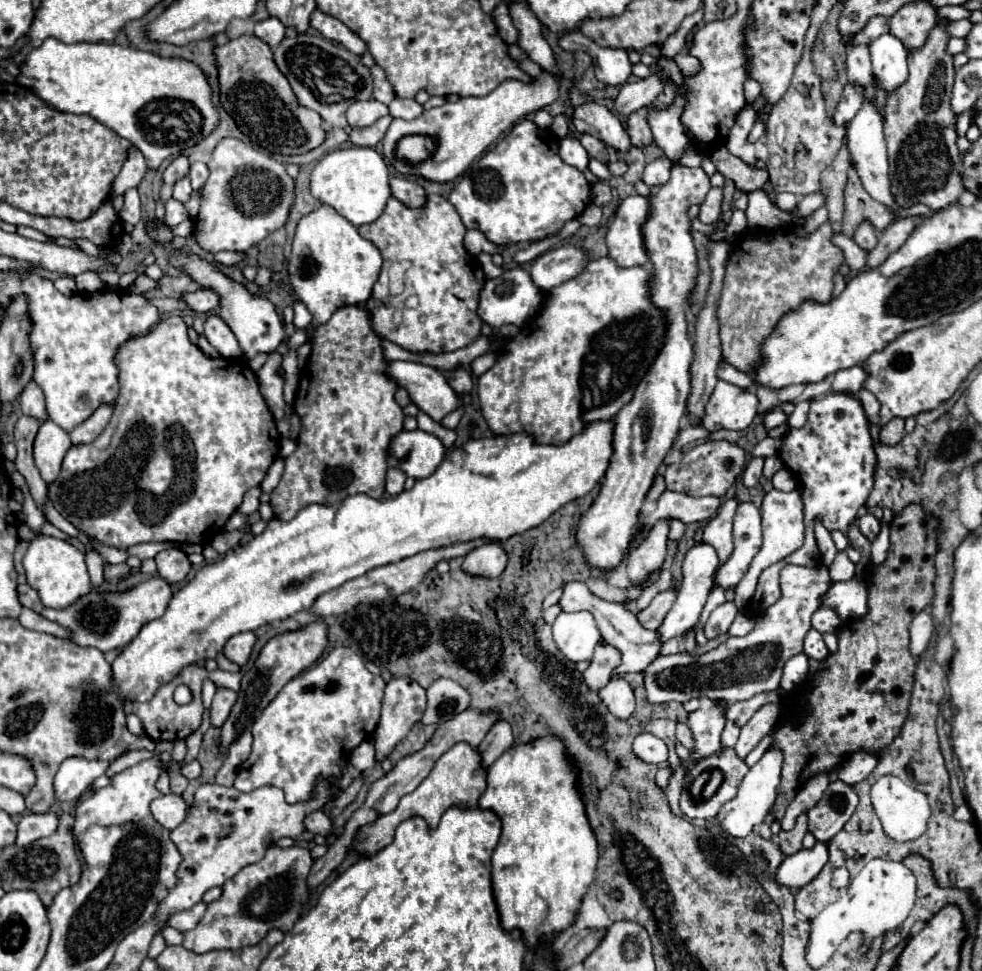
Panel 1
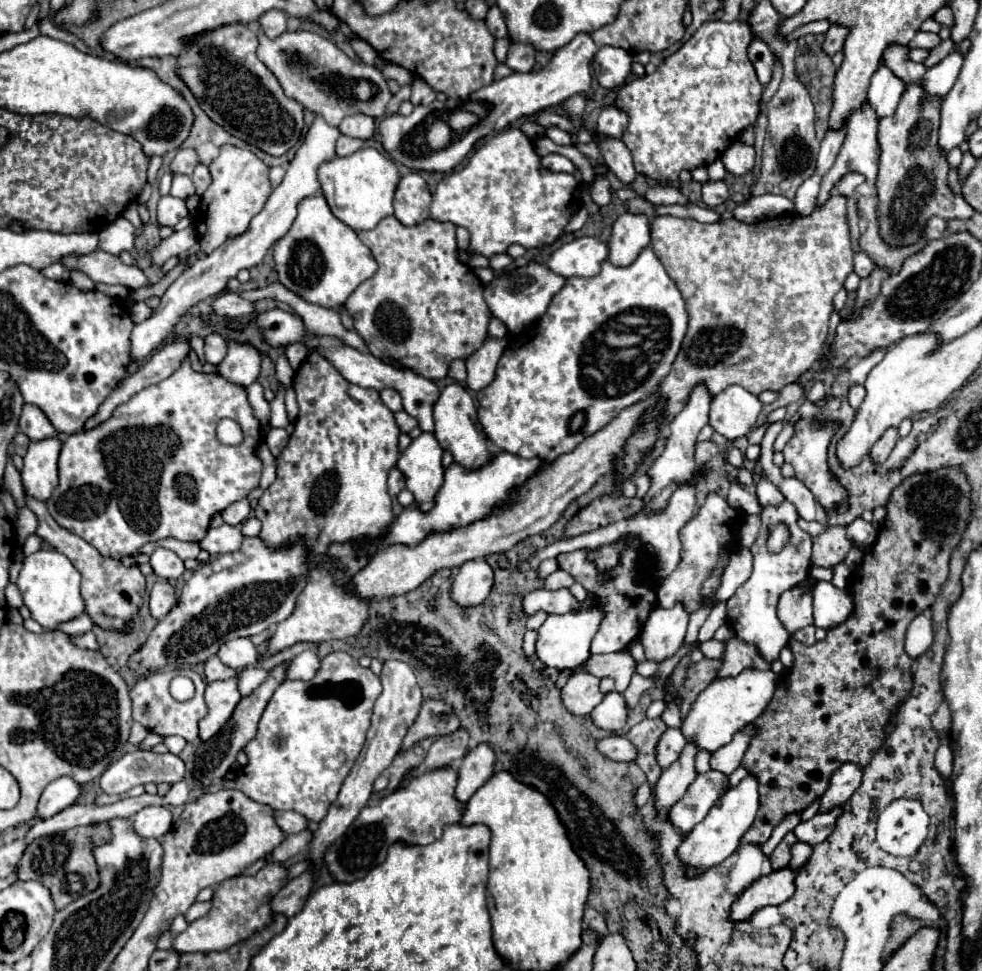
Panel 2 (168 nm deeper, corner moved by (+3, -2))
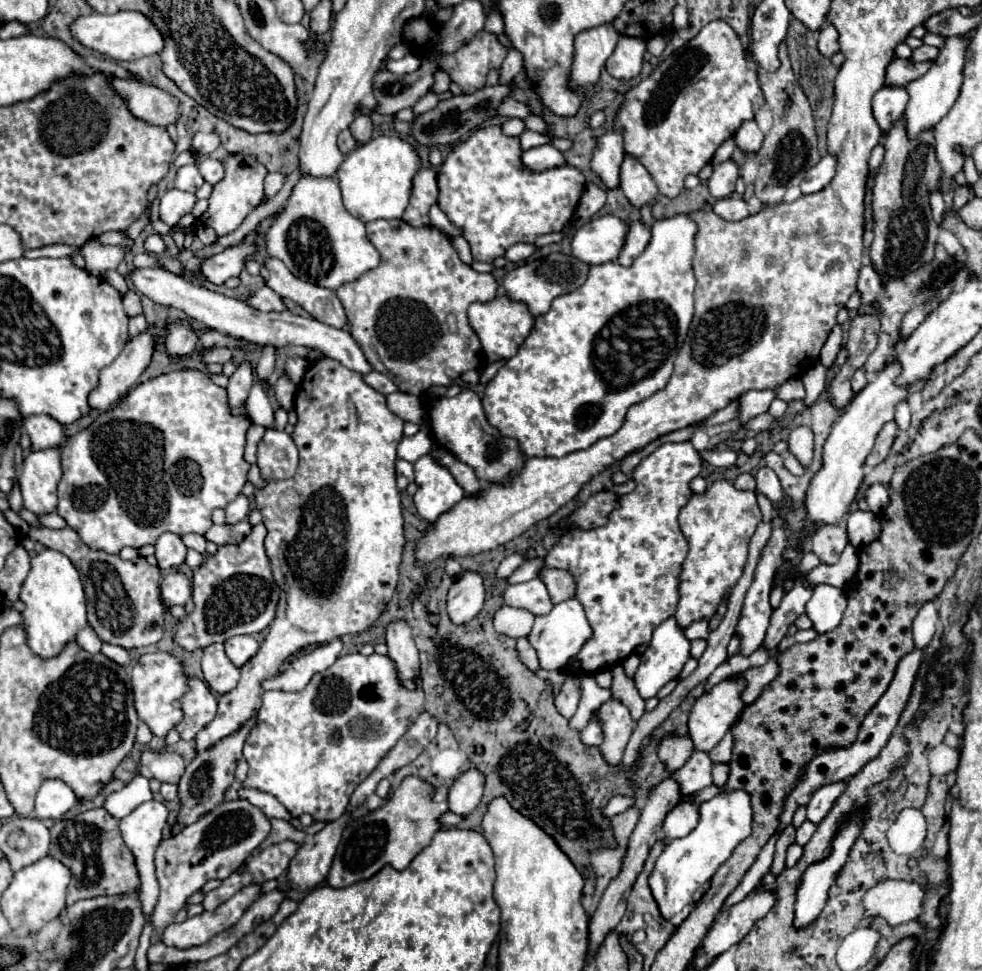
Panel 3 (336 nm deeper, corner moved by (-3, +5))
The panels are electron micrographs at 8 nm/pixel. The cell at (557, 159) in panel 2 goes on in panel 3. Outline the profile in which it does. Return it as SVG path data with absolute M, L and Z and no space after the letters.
M545 144L539 148L531 148L523 154L523 162L533 170L533 172L541 172L541 170L549 170L549 168L557 168L557 166L565 166L565 156L561 150L557 150L553 144Z

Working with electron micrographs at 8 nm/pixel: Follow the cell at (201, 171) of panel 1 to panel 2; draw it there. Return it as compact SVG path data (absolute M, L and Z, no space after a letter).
M199 163L199 165L195 167L193 175L191 175L191 181L193 181L195 189L197 189L197 195L203 195L205 189L209 187L209 183L211 183L211 173L209 173L207 165L201 165L201 163Z

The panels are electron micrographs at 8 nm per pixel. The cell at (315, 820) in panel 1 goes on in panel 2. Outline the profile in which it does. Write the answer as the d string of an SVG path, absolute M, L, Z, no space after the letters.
M273 811L275 823L283 829L283 833L299 833L307 827L307 819L295 811Z

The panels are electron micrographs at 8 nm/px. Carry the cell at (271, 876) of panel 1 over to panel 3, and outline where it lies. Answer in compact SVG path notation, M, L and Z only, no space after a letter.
M249 884L237 894L233 894L225 904L213 912L201 912L193 918L187 918L181 924L171 924L163 932L163 944L175 948L191 948L209 942L213 936L229 930L243 912L261 896L259 884Z

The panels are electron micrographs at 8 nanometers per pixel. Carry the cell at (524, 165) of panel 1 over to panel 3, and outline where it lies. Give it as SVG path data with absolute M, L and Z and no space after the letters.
M499 126L479 128L471 134L467 142L459 142L453 146L451 154L443 162L439 174L439 208L447 214L447 218L463 228L463 238L471 246L471 254L475 260L493 262L497 256L505 254L505 248L527 242L533 244L537 236L563 230L565 224L573 218L579 198L585 190L585 176L573 166L559 166L543 172L533 172L523 164L523 148L517 136L505 136Z

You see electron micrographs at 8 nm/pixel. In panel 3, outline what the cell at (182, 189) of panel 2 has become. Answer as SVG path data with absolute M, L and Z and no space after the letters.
M195 164L183 166L177 170L177 178L175 178L175 188L179 190L187 190L187 192L195 192L197 188L203 186L203 176L199 174L199 168Z

